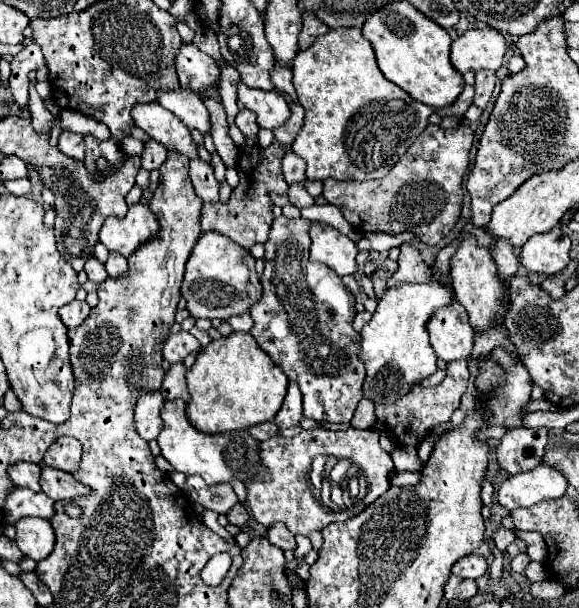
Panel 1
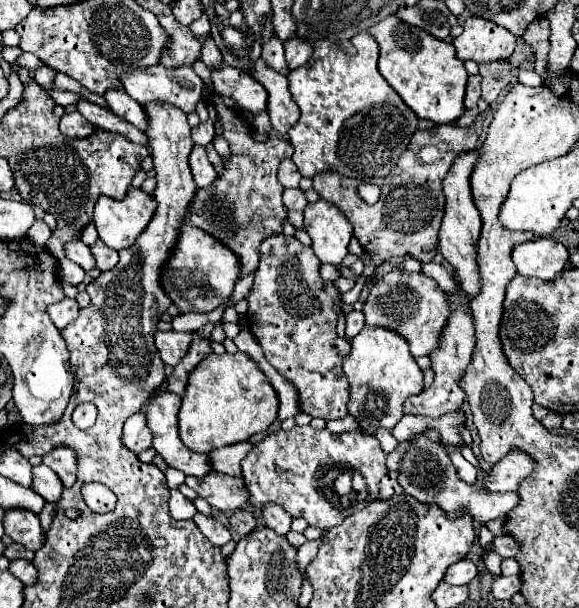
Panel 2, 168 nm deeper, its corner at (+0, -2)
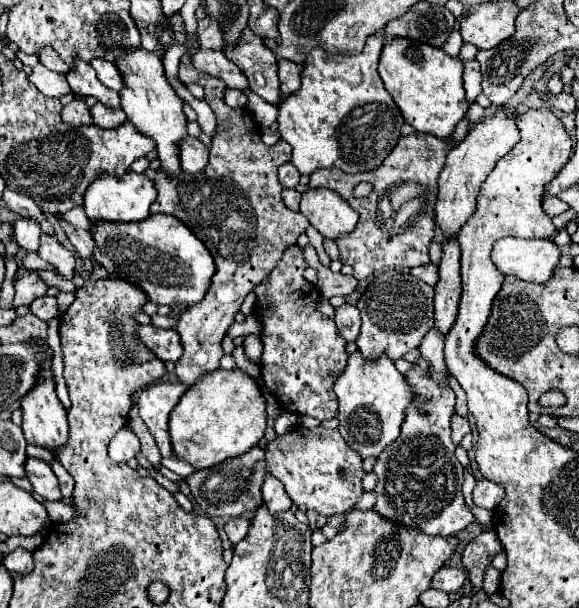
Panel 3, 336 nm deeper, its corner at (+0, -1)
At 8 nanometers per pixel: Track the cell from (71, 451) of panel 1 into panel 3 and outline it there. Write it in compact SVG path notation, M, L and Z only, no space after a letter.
M51 460L49 466L51 466L51 470L55 472L55 476L59 478L59 488L61 488L63 498L71 498L71 492L73 492L73 486L75 486L73 476L71 476L63 466L61 466L59 460Z

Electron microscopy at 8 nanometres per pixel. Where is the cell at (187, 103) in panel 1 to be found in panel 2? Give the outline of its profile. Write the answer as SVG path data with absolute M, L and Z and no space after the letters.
M153 65L153 67L145 67L145 69L135 69L131 73L123 73L119 75L119 81L123 85L123 91L127 95L131 95L137 103L147 103L147 101L167 101L173 103L175 107L183 109L185 113L195 111L197 101L201 99L201 87L203 81L199 79L199 75L193 71L191 65L181 65L181 67L173 67L167 69L163 65Z

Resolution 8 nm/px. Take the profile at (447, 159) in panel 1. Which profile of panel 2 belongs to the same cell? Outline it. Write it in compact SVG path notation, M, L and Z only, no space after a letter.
M437 125L427 131L417 131L391 173L377 179L381 197L375 205L367 205L357 195L357 187L351 177L343 177L333 171L315 175L313 189L347 215L347 219L353 223L353 237L357 237L363 251L369 255L369 263L373 267L379 267L389 257L401 255L411 255L419 263L429 263L437 253L437 231L445 209L441 181L451 169L453 159L459 153L475 149L477 139L479 137L471 127Z

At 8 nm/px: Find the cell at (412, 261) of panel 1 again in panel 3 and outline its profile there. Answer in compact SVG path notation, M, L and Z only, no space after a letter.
M387 270L377 274L357 302L363 320L357 346L365 358L373 360L387 352L389 358L399 360L409 350L419 348L425 334L433 328L433 294L433 286L405 270Z

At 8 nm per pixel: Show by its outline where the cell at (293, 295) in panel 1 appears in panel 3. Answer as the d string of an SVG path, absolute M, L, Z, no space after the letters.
M287 246L273 272L265 282L255 286L253 292L257 302L253 314L261 322L261 372L267 390L279 398L283 410L327 420L337 418L337 396L333 394L333 384L347 364L347 342L339 336L333 318L317 312L321 294L303 278L307 268L309 264L303 258L301 246Z

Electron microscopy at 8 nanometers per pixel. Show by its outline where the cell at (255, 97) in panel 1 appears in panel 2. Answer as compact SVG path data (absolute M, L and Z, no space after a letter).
M221 63L221 67L211 69L211 81L219 95L233 97L245 111L257 115L267 109L267 95L263 87L249 73Z

